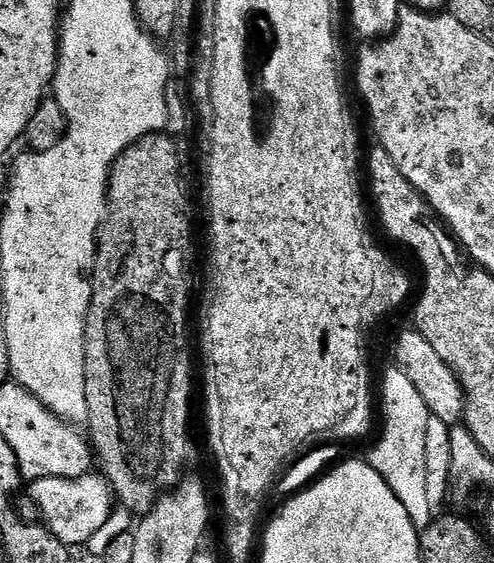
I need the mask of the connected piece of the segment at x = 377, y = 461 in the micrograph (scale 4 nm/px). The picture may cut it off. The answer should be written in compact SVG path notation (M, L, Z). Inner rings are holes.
M394 369L383 374L383 435L380 436L375 451L369 455L369 461L391 485L395 495L403 501L416 527L426 528L433 520L433 483L427 474L426 462L426 433L432 412L406 370Z

